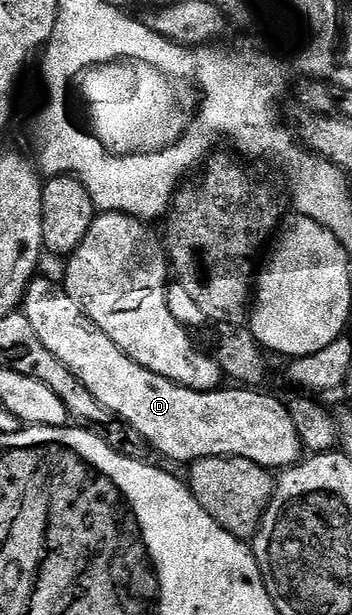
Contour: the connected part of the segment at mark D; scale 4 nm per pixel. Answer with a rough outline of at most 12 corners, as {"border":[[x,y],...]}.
{"border":[[33,280],[42,347],[172,461],[290,469],[285,402],[198,393],[131,361],[78,303]]}

